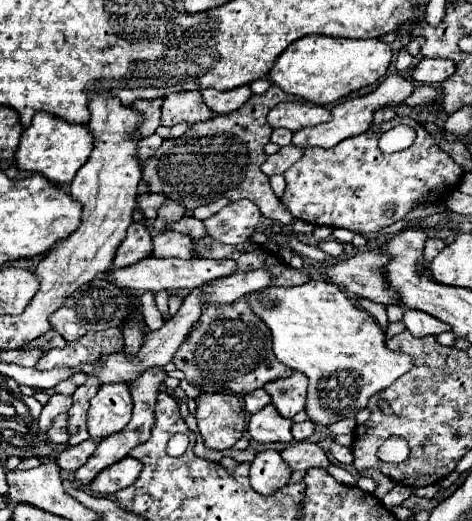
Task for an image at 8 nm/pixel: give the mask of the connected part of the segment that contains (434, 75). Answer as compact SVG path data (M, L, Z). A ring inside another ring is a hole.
M422 58L420 64L414 68L412 78L420 84L440 84L448 80L456 70L456 64L452 60L444 58Z

